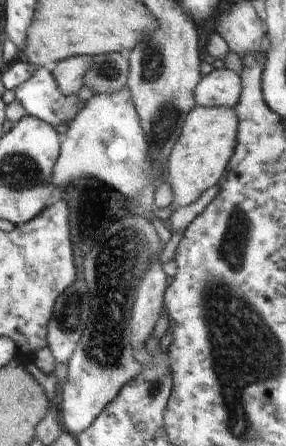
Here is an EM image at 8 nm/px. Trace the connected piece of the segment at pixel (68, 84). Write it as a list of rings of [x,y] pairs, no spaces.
[[[74,56],[49,66],[60,91],[66,96],[77,95],[84,86],[84,73],[87,71],[88,56]]]

